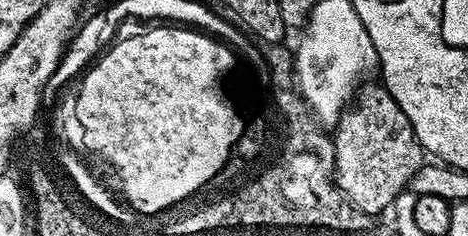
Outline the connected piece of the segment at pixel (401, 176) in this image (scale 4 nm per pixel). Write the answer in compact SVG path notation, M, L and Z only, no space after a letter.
M383 83L366 84L357 91L351 105L344 109L334 129L336 144L334 179L350 203L366 215L376 218L379 217L379 212L386 211L388 207L391 209L397 203L395 200L403 194L404 188L406 192L414 174L418 174L418 170L426 163L426 153L414 134L414 126L410 126L410 118L402 114L402 106L394 102L394 98Z

